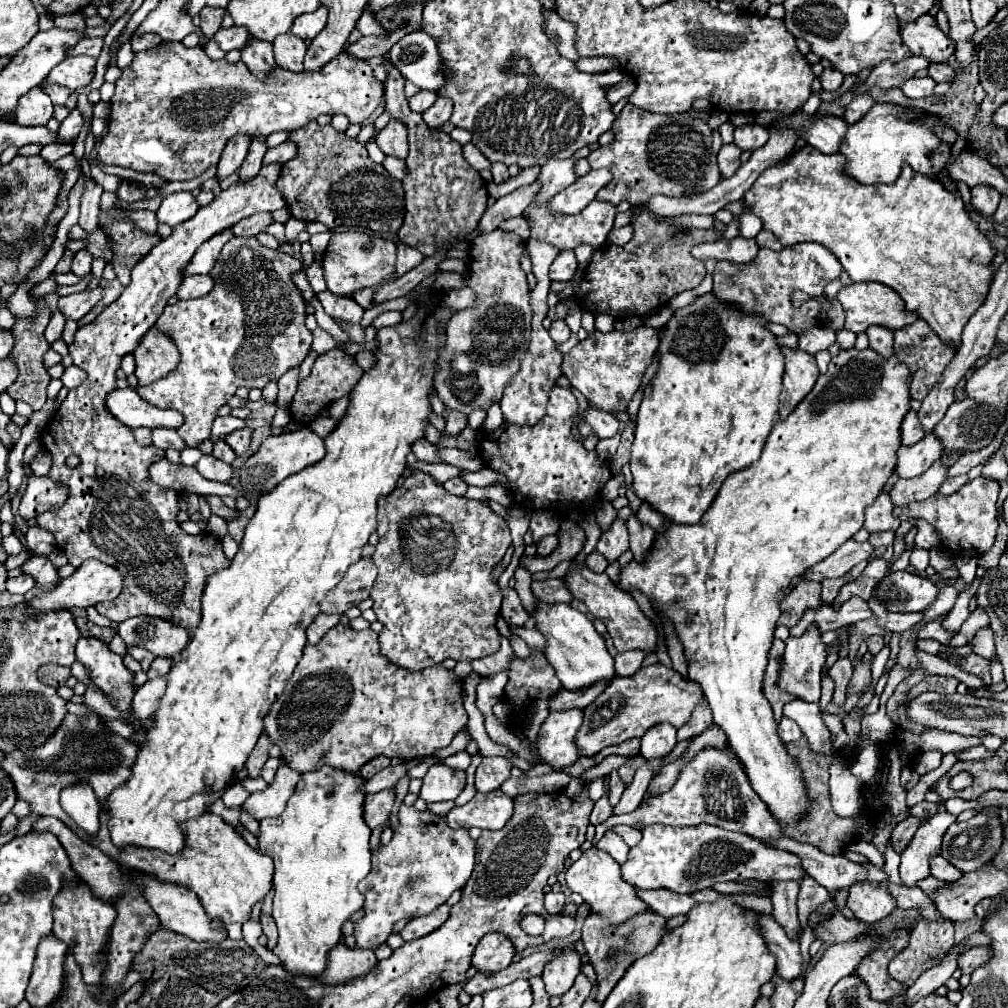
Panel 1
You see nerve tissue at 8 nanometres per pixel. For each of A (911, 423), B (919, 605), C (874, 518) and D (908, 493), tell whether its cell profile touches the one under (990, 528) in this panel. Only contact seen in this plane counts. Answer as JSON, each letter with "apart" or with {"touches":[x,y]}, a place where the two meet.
{"A":"apart","B":"apart","C":{"touches":[894,516]},"D":{"touches":[915,501]}}

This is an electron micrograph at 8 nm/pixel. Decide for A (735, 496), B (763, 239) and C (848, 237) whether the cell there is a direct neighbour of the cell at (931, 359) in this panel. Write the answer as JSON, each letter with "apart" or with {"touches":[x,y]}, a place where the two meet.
{"A":{"touches":[908,369]},"B":"apart","C":{"touches":[936,335]}}

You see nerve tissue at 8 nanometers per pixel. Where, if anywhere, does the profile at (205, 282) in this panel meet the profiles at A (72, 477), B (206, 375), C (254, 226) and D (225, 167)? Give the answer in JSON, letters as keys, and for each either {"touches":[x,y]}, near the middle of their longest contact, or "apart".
{"A":{"touches":[179,284]},"B":{"touches":[203,295]},"C":"apart","D":"apart"}

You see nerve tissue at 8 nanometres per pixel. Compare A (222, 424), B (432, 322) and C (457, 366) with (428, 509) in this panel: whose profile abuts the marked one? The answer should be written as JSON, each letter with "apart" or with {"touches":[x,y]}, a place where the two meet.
{"A":"apart","B":{"touches":[376,506]},"C":"apart"}

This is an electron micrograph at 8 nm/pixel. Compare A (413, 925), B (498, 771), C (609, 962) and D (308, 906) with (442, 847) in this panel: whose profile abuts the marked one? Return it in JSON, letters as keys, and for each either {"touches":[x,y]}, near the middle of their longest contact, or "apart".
{"A":{"touches":[427,913]},"B":"apart","C":"apart","D":{"touches":[364,878]}}

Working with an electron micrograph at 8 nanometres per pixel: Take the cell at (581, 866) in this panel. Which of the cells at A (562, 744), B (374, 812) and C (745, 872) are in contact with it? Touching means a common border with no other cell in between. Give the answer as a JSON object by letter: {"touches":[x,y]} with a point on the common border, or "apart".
{"A":"apart","B":"apart","C":{"touches":[625,880]}}

